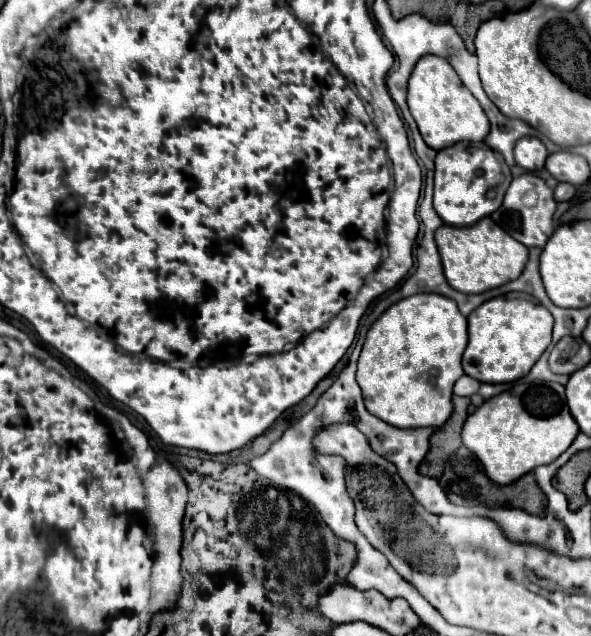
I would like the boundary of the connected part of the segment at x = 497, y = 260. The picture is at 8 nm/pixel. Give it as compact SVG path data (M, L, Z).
M482 218L468 228L444 224L436 232L436 244L448 284L464 294L482 294L486 290L512 282L522 274L528 262L528 248L512 240L512 236L508 236L498 224L492 222L492 218Z

